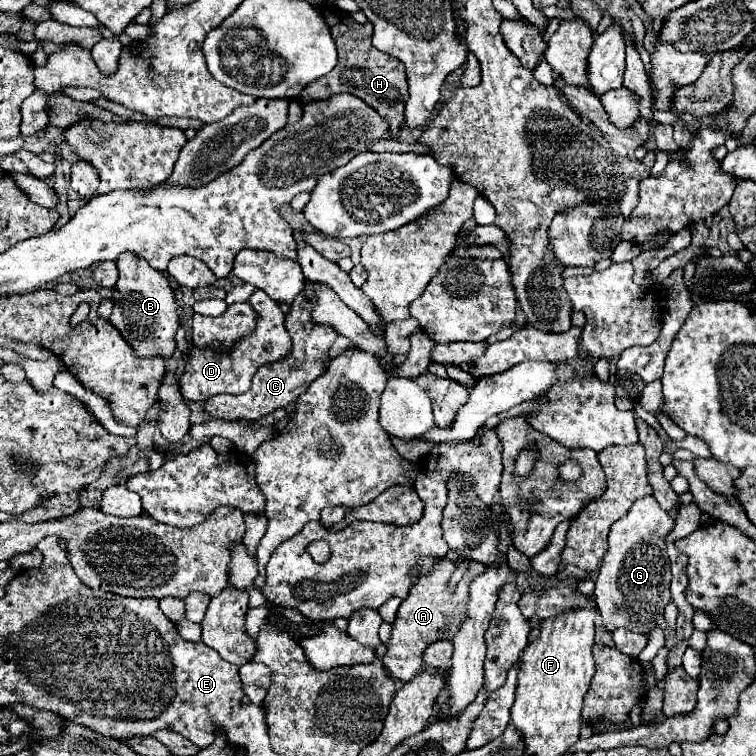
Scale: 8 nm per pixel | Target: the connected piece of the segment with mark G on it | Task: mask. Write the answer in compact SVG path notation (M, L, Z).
M653 495L637 501L629 513L613 523L609 547L595 581L595 603L605 631L613 633L615 629L625 627L633 633L649 635L659 625L665 607L671 601L671 563L665 551L665 537L673 525L673 515L661 509Z

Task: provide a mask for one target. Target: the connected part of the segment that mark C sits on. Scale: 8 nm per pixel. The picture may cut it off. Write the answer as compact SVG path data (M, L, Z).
M307 281L303 293L297 295L297 299L291 305L291 313L285 319L285 327L293 339L293 353L277 363L261 367L255 373L253 385L247 393L243 393L243 395L219 394L215 397L209 397L209 401L205 401L205 411L213 419L233 417L233 419L257 421L257 419L269 415L271 411L275 411L279 407L287 407L289 403L293 403L301 393L305 393L309 383L325 371L323 363L327 359L327 351L331 349L337 333L325 325L315 325L311 321L311 305L313 305L313 285Z

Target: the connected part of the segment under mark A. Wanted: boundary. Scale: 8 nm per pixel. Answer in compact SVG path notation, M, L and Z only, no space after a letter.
M451 559L437 561L431 575L419 577L419 581L409 591L409 597L399 605L397 619L393 621L393 629L391 629L391 639L387 643L387 653L381 659L381 663L385 665L385 669L389 671L389 675L393 679L405 683L425 667L423 651L427 649L427 645L441 639L441 629L445 629L445 625L449 625L447 639L451 641L451 635L457 633L457 629L461 627L461 621L465 621L465 601L469 601L469 595L467 595L469 577L477 577L477 573L481 573L481 569L485 569L485 565L481 565L477 561L469 561L469 573L465 573L465 577L457 585L455 593L449 593L445 589L445 581L449 581L449 573L453 573Z

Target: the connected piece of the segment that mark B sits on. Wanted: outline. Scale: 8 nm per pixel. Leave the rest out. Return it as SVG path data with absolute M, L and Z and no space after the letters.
M121 253L117 259L119 279L113 287L113 313L109 321L121 331L139 357L171 357L175 351L175 331L179 327L175 295L163 273L157 273L143 257Z

